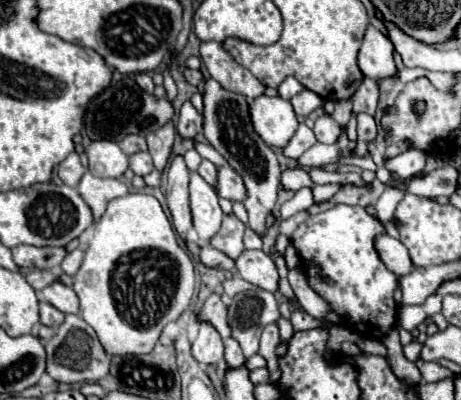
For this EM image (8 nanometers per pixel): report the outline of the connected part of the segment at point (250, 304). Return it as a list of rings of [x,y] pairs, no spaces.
[[[250,289],[232,299],[228,321],[232,325],[232,337],[240,343],[244,357],[258,353],[258,327],[276,323],[280,317],[274,293],[264,289]]]

